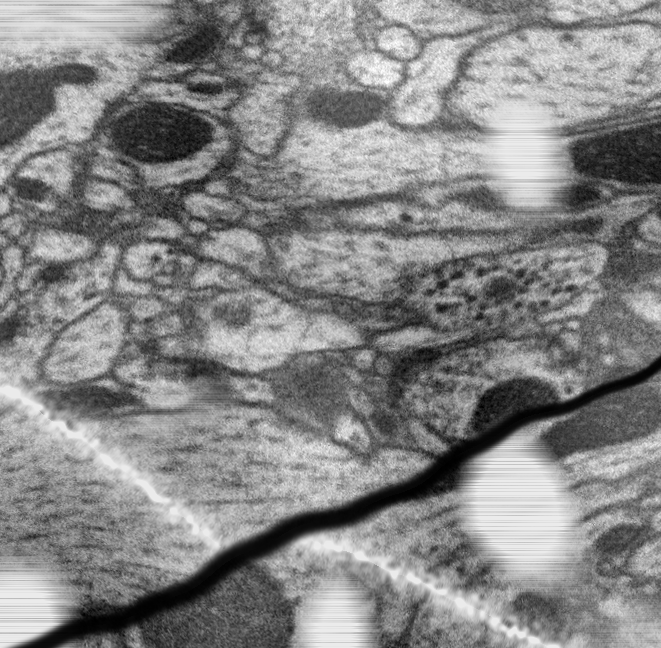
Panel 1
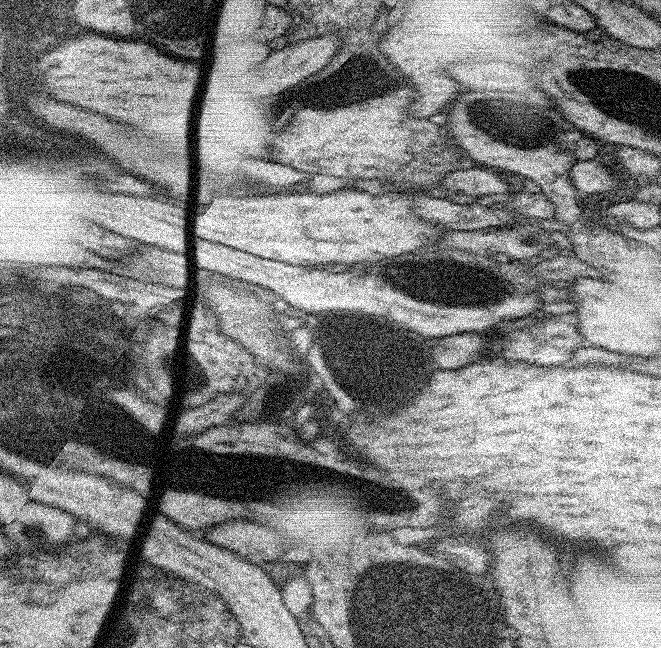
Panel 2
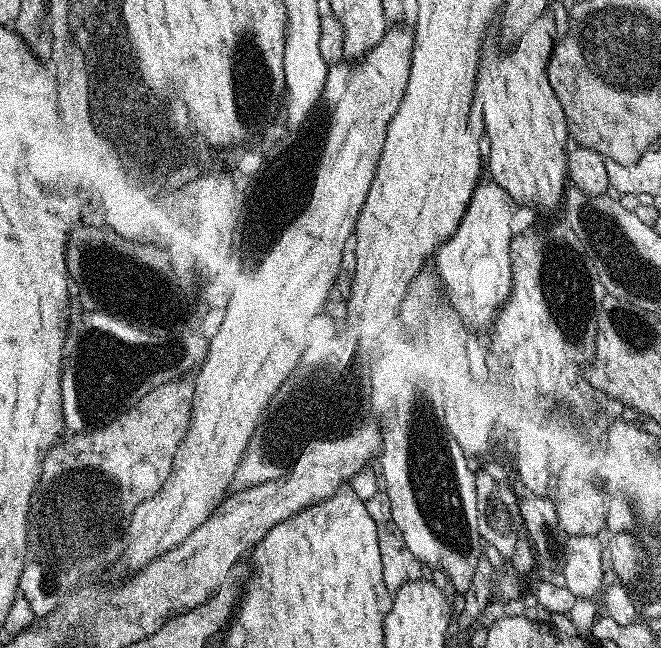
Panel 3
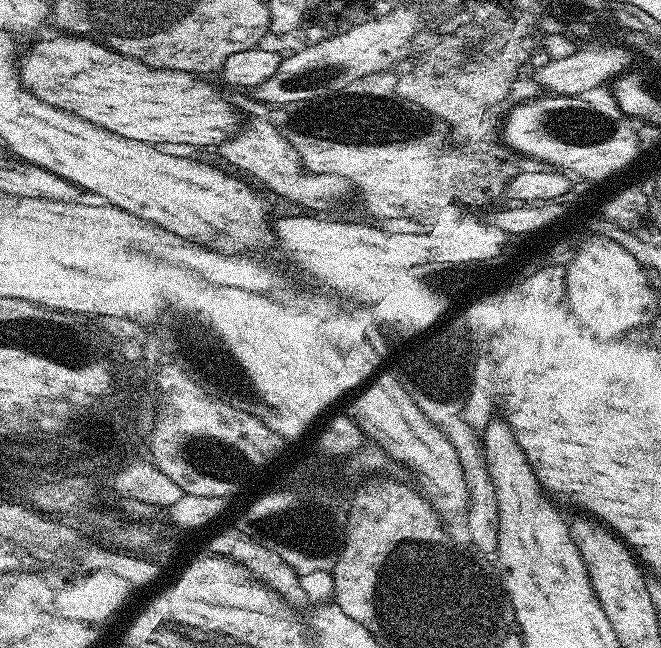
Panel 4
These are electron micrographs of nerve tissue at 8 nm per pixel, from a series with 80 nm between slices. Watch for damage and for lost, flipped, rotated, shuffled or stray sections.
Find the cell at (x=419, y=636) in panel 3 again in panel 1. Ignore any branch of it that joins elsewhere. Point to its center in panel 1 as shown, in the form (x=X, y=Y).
(x=87, y=349)

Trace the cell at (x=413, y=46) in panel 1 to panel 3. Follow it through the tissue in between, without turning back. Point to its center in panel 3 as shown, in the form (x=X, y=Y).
(x=586, y=168)

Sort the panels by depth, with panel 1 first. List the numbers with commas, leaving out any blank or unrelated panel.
1, 2, 4, 3

